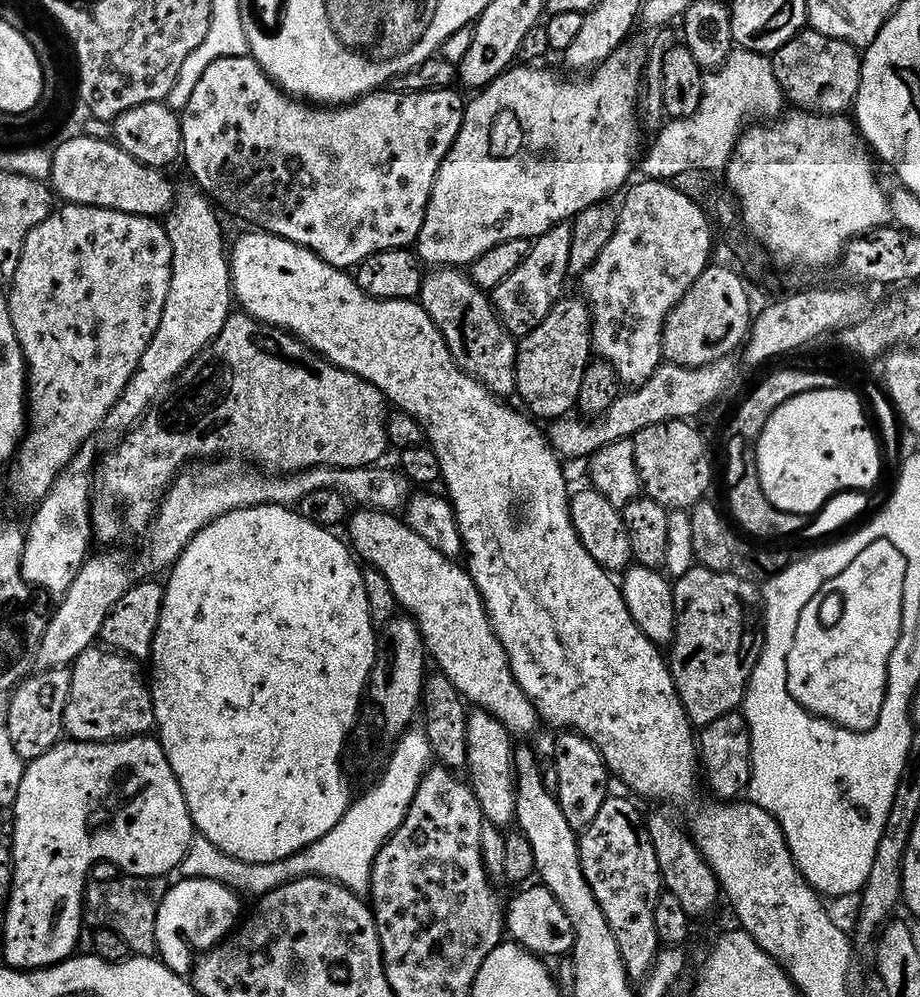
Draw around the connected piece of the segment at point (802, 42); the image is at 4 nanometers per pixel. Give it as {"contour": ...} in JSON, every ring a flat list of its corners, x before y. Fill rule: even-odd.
{"contour":[[819,34,803,35,791,41,786,46,782,46,782,50,774,53,774,59,771,61,773,70,776,72,777,82,783,95,786,97,787,103,800,104,808,106,809,111,814,110,821,112,824,118,840,118,844,111,851,109,856,102,856,95,860,90,860,65,861,57,858,55,857,49,851,45,843,44,840,40,831,40]]}

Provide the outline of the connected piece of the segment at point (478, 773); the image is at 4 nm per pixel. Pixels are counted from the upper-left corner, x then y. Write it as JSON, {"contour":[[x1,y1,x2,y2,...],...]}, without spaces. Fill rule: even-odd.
{"contour":[[484,715,482,722,476,726,473,725,469,729,469,744,468,747,472,751,469,757,469,764,467,767,467,775,470,777,472,790,476,795,480,813,484,815,485,821,489,825,493,824,496,828,504,828,509,823,510,825,516,818,516,773,514,771,514,743,508,735,509,729,495,715]]}

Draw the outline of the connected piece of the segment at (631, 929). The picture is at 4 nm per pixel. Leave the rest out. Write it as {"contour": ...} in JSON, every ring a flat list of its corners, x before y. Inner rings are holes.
{"contour":[[609,798,602,806,601,812,597,814,596,821,589,824,583,833,579,846,579,871,584,872,583,883,590,886,602,914,606,914,606,922,610,922,610,930,618,942,618,950,622,954,629,977,647,977,656,956,662,949,662,941,656,926,658,917,656,903,660,900,660,888,662,892,662,873,660,859,656,853,656,847,652,845,652,839,641,825,640,828,636,825,636,818,632,814,631,808,624,801]]}

